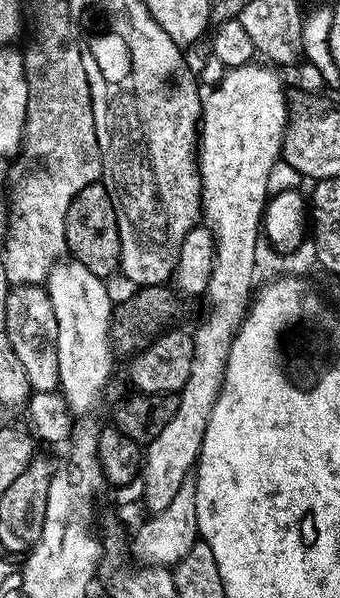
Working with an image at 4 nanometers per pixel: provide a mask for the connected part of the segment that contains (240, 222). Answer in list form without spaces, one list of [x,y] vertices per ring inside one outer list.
[[[252,61],[222,73],[223,80],[208,95],[206,92],[203,99],[203,114],[199,116],[197,140],[199,180],[203,190],[201,219],[215,240],[214,263],[205,292],[207,312],[204,313],[199,328],[193,331],[193,365],[189,369],[189,381],[185,381],[183,390],[178,392],[177,413],[173,413],[173,421],[169,421],[169,425],[165,425],[165,429],[161,429],[161,433],[157,433],[157,437],[153,437],[153,441],[145,447],[141,468],[144,485],[141,503],[151,513],[165,509],[173,502],[177,489],[181,489],[183,482],[192,474],[199,458],[199,450],[205,437],[205,425],[209,423],[209,413],[213,413],[217,393],[223,384],[231,342],[249,307],[249,296],[253,291],[251,282],[255,279],[255,250],[259,247],[259,239],[261,243],[263,210],[267,208],[269,198],[267,186],[271,183],[271,170],[274,169],[275,162],[280,162],[283,138],[287,132],[289,95],[288,92],[283,92],[283,79],[274,66],[263,61]]]

